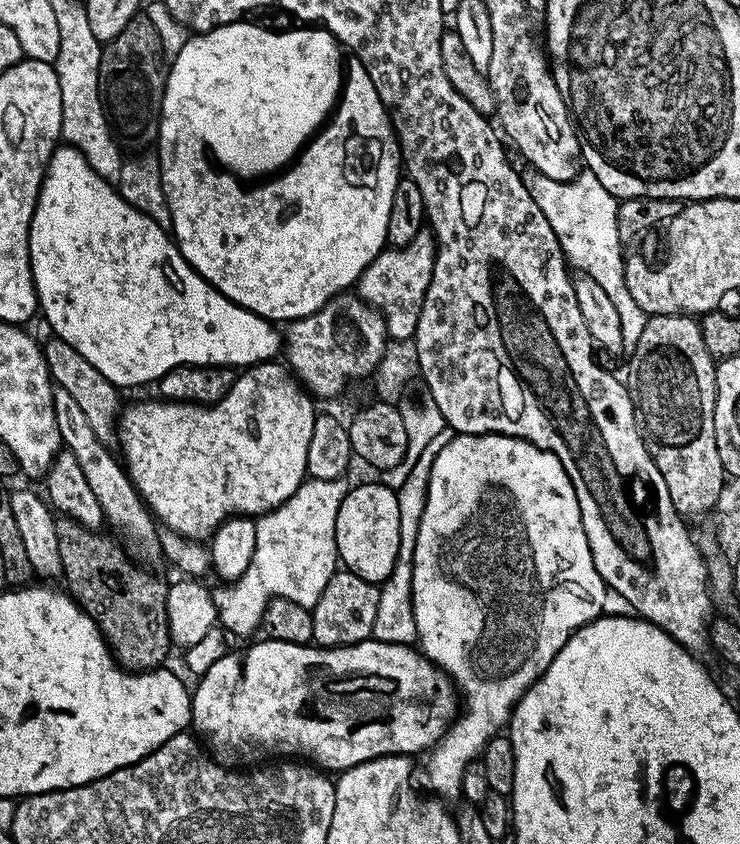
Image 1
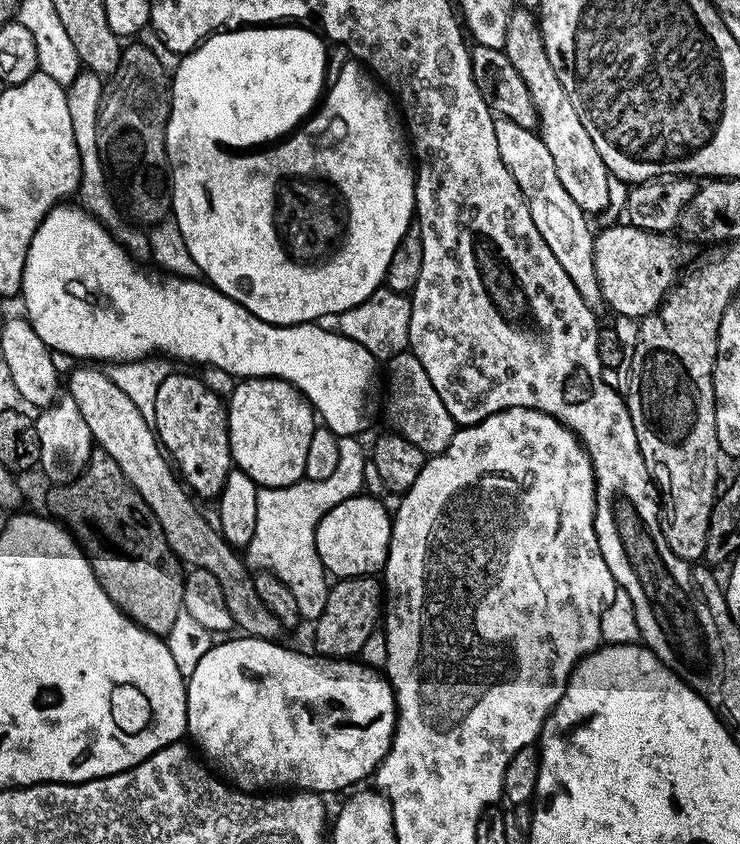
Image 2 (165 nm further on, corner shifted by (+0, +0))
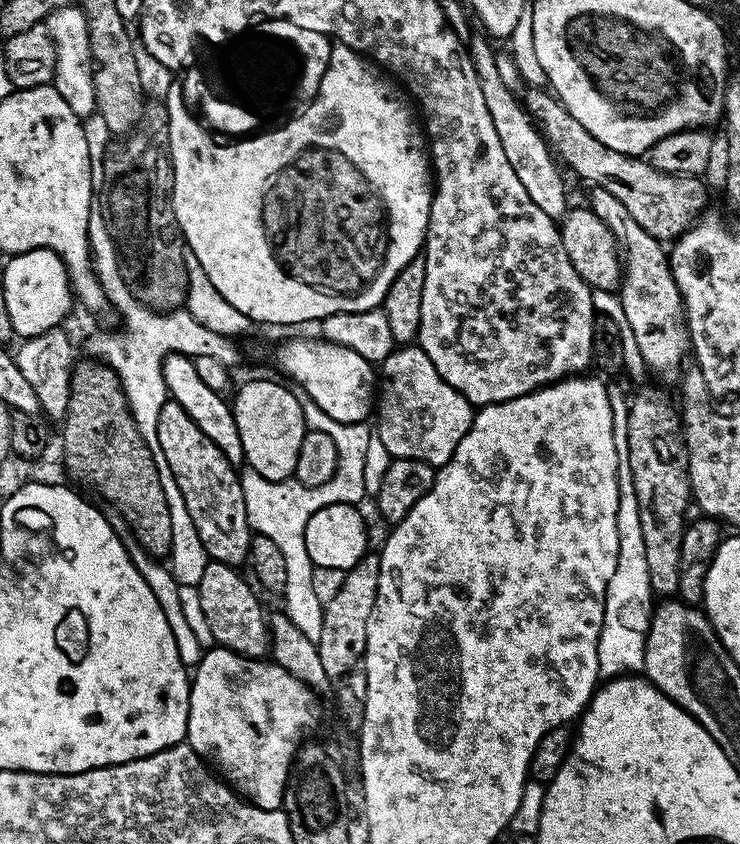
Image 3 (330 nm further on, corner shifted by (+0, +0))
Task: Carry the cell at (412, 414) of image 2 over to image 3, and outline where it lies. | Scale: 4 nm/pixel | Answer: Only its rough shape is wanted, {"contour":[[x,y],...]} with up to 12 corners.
{"contour":[[419,346],[379,361],[374,434],[443,466],[473,404]]}

